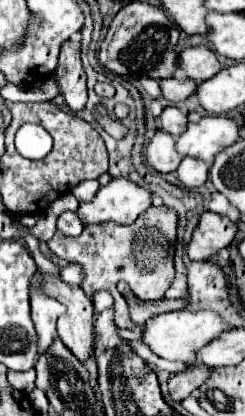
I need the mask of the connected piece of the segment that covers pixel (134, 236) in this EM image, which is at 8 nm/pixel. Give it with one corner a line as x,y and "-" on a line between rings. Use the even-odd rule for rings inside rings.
150,207
146,209
132,225
88,225
84,227
84,231
78,235
78,237
66,237
66,235
60,235
56,233
50,241
48,241
48,247
50,251
64,259
66,263
78,263
82,267
82,289
86,295
94,295
98,291
108,291
112,297
114,297
114,323
116,327
120,329
130,329
130,331
136,331
140,329
138,325
134,325
128,317
128,311
126,311
126,299
120,297
116,285
118,281
124,281
130,285
132,293
138,297
138,299
162,299
166,289
170,287
172,279
174,279
174,243
176,243
176,211
174,209
168,209
168,207

